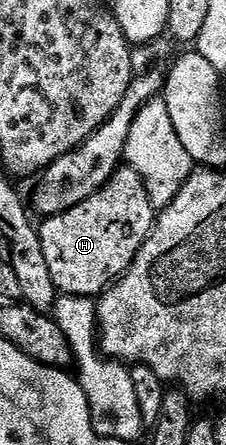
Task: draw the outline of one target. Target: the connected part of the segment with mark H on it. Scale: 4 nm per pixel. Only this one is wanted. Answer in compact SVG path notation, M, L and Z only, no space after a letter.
M124 164L112 173L112 179L94 196L82 200L82 204L74 204L74 208L66 212L45 217L41 221L44 223L39 223L38 233L42 253L46 255L46 268L50 268L50 280L54 280L57 291L61 295L73 294L79 298L91 299L103 294L111 283L132 267L132 261L152 231L156 216L157 211L150 204L146 184L142 184L142 176Z

